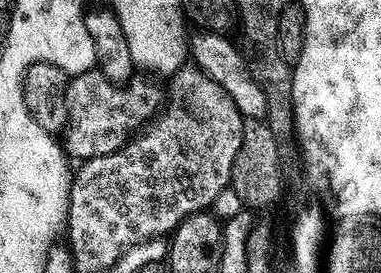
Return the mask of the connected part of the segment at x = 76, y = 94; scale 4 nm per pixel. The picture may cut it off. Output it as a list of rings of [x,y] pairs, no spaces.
[[[87,70],[81,72],[79,76],[73,77],[66,85],[66,127],[64,129],[64,137],[66,136],[66,152],[70,156],[75,156],[75,161],[81,162],[83,160],[91,160],[92,158],[96,158],[97,156],[103,156],[104,154],[112,154],[116,150],[120,150],[124,145],[126,145],[126,141],[131,139],[139,130],[145,129],[147,125],[151,123],[159,115],[160,109],[164,104],[164,88],[157,84],[154,79],[149,75],[139,76],[139,74],[134,74],[130,76],[128,80],[123,83],[114,83],[110,79],[108,79],[105,74],[103,74],[99,70]]]

